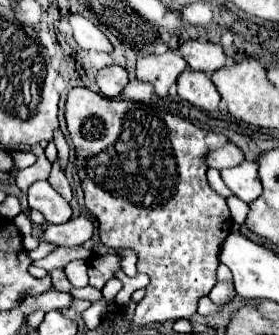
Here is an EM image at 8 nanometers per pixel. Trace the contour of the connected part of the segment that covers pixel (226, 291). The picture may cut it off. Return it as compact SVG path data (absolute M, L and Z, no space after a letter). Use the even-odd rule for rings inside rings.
M217 283L215 287L213 287L213 291L209 293L209 297L211 297L211 301L215 301L215 303L225 303L229 297L233 297L235 295L235 289L233 283Z

